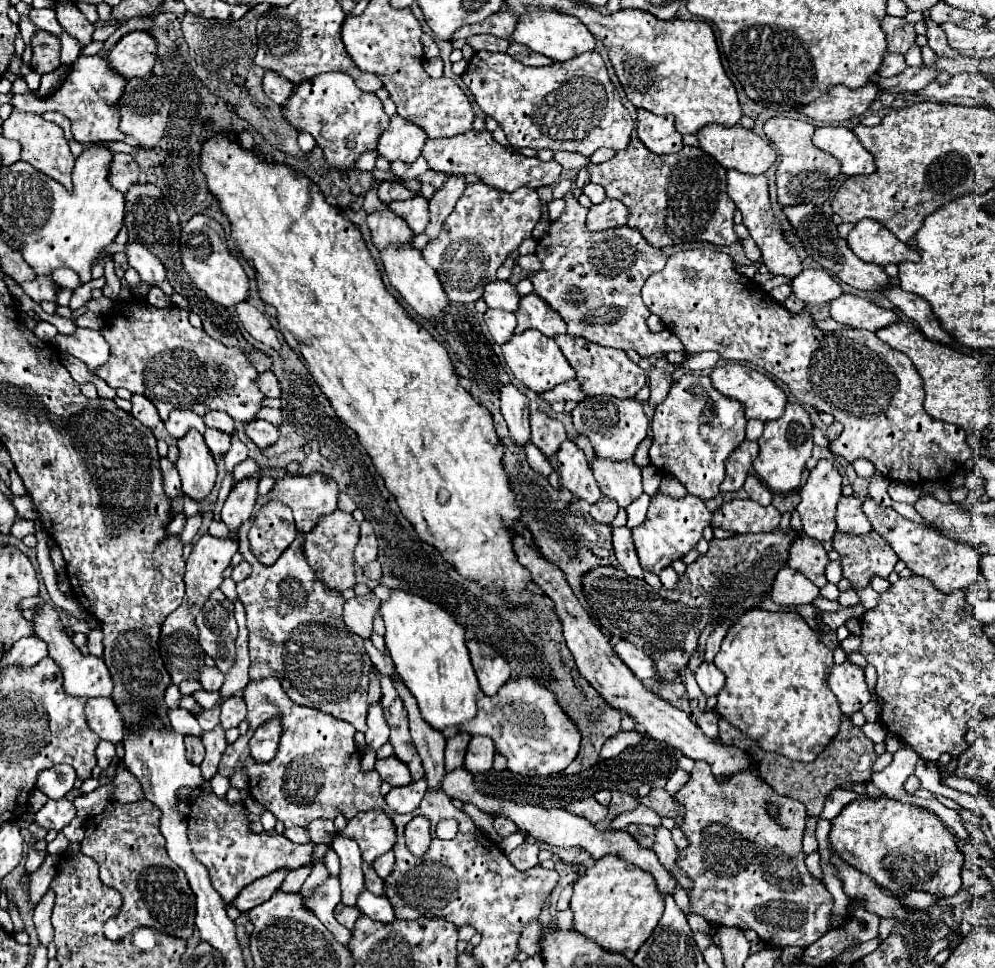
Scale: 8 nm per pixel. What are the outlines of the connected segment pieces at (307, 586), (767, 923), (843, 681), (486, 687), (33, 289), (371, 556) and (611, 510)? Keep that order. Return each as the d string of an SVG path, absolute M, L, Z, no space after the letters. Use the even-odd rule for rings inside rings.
M253 519L241 527L239 551L245 561L253 565L253 573L237 583L239 599L247 611L249 629L249 653L251 653L251 679L277 677L285 693L305 707L317 707L325 713L341 717L357 731L367 729L367 687L369 669L373 667L365 653L363 639L347 629L341 619L345 599L341 593L327 591L321 581L315 579L313 569L303 557L303 541L291 543L285 553L273 563L263 565L249 549L247 533Z
M695 761L691 779L675 793L677 801L685 807L683 833L689 841L685 849L679 849L677 867L691 879L689 889L689 913L705 917L713 925L727 925L739 929L753 929L771 947L797 945L801 949L815 943L829 929L829 913L833 909L833 897L825 889L821 879L815 879L805 867L803 855L803 831L805 831L805 805L797 799L775 793L761 777L751 771L741 771L727 779L717 779L711 765ZM769 803L777 805L777 815L769 813Z
M845 661L831 669L829 687L837 695L843 715L853 715L855 711L861 711L865 703L871 701L863 669L853 665L851 661Z
M467 641L467 649L471 653L471 663L475 667L481 689L485 695L493 695L509 679L509 663L505 663L505 659L491 647L479 645L477 641Z
M37 276L31 282L19 284L24 292L37 303L43 300L56 304L56 285L51 276Z
M369 521L361 523L361 539L355 547L355 561L359 567L365 567L377 559L377 537Z
M601 497L595 505L591 505L591 511L589 511L589 513L591 513L591 517L593 517L595 521L611 525L611 521L613 521L615 515L617 515L617 503L609 501L609 497Z

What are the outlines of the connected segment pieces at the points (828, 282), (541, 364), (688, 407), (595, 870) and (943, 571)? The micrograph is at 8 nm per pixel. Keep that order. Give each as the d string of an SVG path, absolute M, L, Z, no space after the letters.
M803 269L793 279L793 293L797 299L809 305L823 305L837 299L843 289L841 285L823 269Z
M537 329L535 331L525 331L521 335L513 335L507 343L501 345L501 351L503 351L503 357L505 357L511 373L515 375L515 379L521 381L525 387L533 389L535 393L549 391L555 385L575 377L573 367L567 363L561 349L557 347L557 343L553 339L541 335Z
M687 373L673 381L669 395L655 409L651 421L651 463L659 471L677 477L691 495L703 501L711 499L719 495L719 485L725 477L725 459L733 453L733 447L739 447L745 441L745 425L747 419L737 401L727 399L713 389L707 375Z
M607 855L595 861L585 875L573 883L571 911L575 931L595 941L605 951L637 951L663 915L663 895L653 875L625 863L617 855Z
M871 497L863 499L863 511L865 511L867 519L871 521L873 529L889 541L889 545L893 547L897 557L903 559L915 575L929 579L933 583L933 587L939 589L941 593L965 589L967 585L971 585L975 581L975 577L979 573L979 567L977 567L979 555L973 547L965 547L963 543L953 543L951 539L945 539L945 535L941 535L939 531L933 531L927 525L917 525L917 523L901 517L891 507L877 505Z

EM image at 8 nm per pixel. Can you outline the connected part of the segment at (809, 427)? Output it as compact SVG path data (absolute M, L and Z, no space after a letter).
M787 403L783 417L775 421L765 423L765 431L759 439L759 455L753 463L755 473L759 479L777 493L789 493L799 487L801 471L805 469L807 459L813 451L813 423L809 419L809 413L799 403Z

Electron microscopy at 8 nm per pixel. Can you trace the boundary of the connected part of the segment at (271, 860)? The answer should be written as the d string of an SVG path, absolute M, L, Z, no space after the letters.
M201 791L191 803L191 813L187 817L187 835L193 849L193 855L207 867L213 887L231 903L249 883L257 877L269 875L275 869L289 867L297 869L301 865L311 863L313 843L299 845L279 835L277 831L255 833L251 831L251 821L247 817L247 809L243 803L229 803L227 797L217 797L213 791Z

